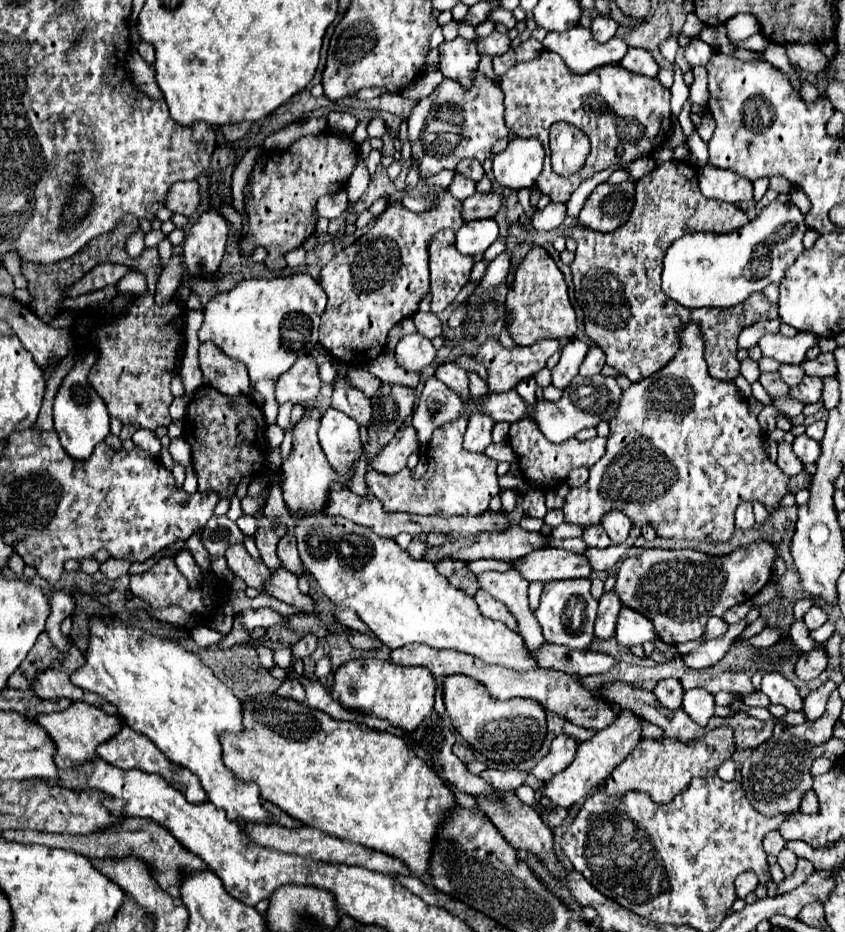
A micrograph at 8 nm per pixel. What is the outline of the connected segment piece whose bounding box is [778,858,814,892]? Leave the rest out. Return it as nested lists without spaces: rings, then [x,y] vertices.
[[[798,858],[798,866],[796,866],[794,874],[788,876],[782,884],[778,884],[778,890],[780,890],[780,892],[790,892],[792,888],[798,888],[812,872],[814,872],[812,862],[806,860],[806,858]]]

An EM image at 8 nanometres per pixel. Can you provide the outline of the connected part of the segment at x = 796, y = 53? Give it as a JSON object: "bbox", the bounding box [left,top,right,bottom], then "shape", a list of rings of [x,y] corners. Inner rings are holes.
{"bbox":[786,44,826,72],"shape":[[[786,44],[788,58],[794,66],[806,70],[806,72],[822,72],[826,68],[826,56],[820,52],[816,44]]]}

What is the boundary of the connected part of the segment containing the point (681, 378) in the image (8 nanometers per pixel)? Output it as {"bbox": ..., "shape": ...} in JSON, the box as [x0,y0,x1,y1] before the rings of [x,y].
{"bbox":[564,320,790,542],"shape":[[[690,320],[682,330],[680,330],[680,348],[676,352],[676,356],[666,364],[664,370],[652,374],[650,378],[644,378],[640,382],[634,382],[628,390],[624,390],[624,396],[620,400],[620,408],[616,418],[610,420],[610,436],[608,436],[608,446],[606,446],[606,454],[590,468],[590,478],[584,486],[572,488],[566,496],[564,502],[564,520],[570,524],[578,524],[582,528],[588,526],[596,526],[600,524],[600,520],[604,518],[604,514],[612,512],[612,510],[620,510],[624,512],[634,526],[652,526],[656,530],[656,534],[660,538],[678,538],[678,540],[700,540],[700,542],[728,542],[732,538],[734,532],[734,512],[738,508],[738,504],[742,502],[760,502],[764,504],[764,508],[768,512],[774,512],[780,508],[780,500],[788,494],[788,480],[790,476],[786,476],[784,472],[780,472],[780,468],[768,458],[766,454],[766,446],[764,446],[764,434],[762,428],[756,420],[754,414],[750,414],[748,410],[748,402],[742,396],[742,392],[732,384],[732,382],[720,382],[716,378],[712,378],[708,374],[706,368],[706,360],[704,360],[704,336],[700,332],[698,322]]]}

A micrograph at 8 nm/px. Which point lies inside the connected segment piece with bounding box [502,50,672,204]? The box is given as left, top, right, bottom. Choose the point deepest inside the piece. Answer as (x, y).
(625, 115)

